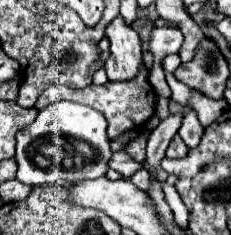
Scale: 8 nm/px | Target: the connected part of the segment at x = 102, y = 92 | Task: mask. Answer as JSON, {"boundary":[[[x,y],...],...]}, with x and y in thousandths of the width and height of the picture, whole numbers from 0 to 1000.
{"boundary":[[[632,272],[606,281],[597,315],[571,332],[571,340],[545,340],[545,349],[459,349],[450,366],[416,366],[416,357],[390,357],[355,383],[312,383],[294,366],[268,366],[268,357],[234,357],[216,374],[199,374],[165,434],[156,434],[156,460],[173,468],[182,451],[208,451],[225,434],[251,434],[251,426],[320,426],[338,443],[372,443],[424,477],[442,477],[459,494],[459,519],[468,519],[468,579],[476,596],[502,596],[519,570],[537,562],[571,562],[571,553],[606,553],[632,536],[632,519],[667,494],[675,477],[675,391],[658,374],[641,345],[641,289]]]}

